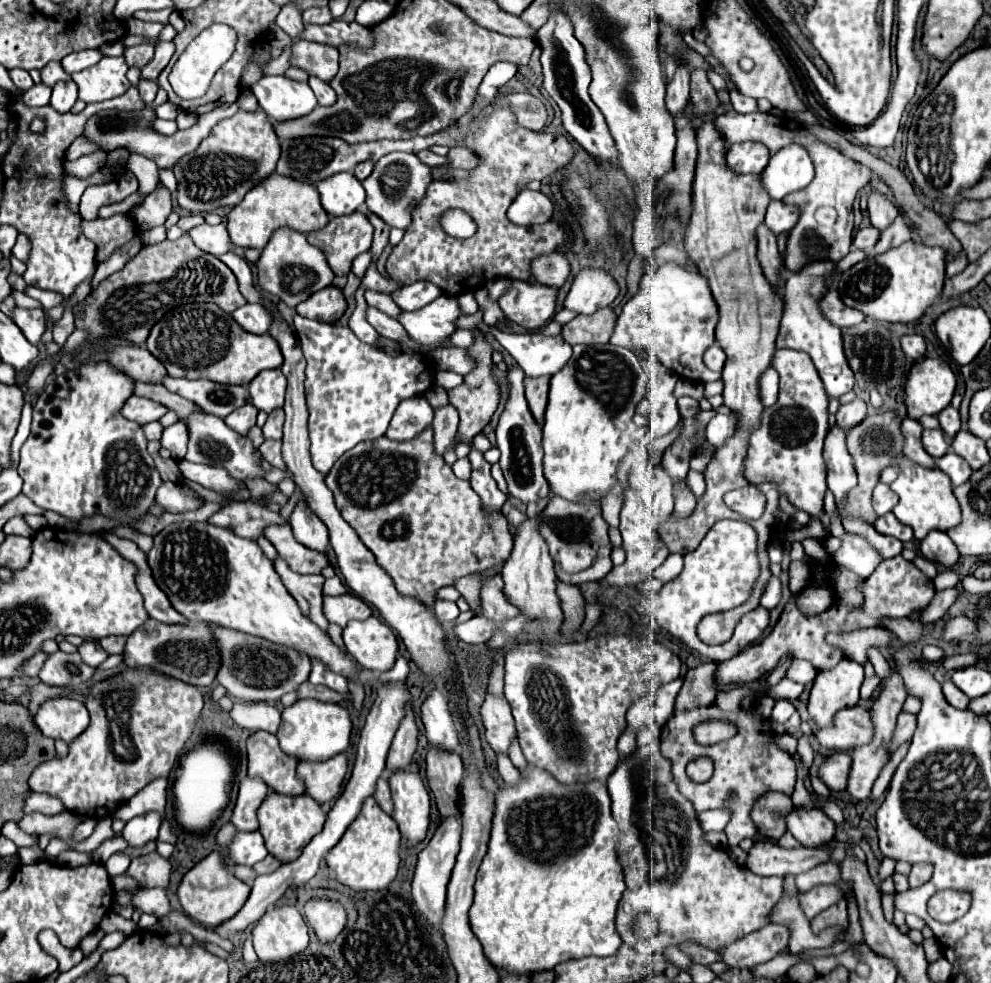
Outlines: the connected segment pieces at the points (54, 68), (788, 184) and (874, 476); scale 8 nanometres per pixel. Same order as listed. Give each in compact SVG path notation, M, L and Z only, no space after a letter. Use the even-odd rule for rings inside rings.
M50 62L50 64L46 64L46 68L42 68L42 82L46 86L52 88L60 80L70 80L70 76L64 72L60 62Z
M790 144L776 152L760 174L760 182L768 192L770 200L782 200L786 194L806 188L812 180L812 160L808 152L798 144Z
M884 412L884 414L874 414L868 416L862 424L858 424L856 428L852 428L846 436L848 440L848 450L854 458L854 466L856 466L856 474L858 474L858 486L852 490L848 504L846 504L846 512L858 514L860 518L868 520L870 524L876 520L876 514L872 510L872 490L878 484L880 472L888 466L896 464L896 458L902 454L902 432L900 432L900 422L894 418L892 412Z

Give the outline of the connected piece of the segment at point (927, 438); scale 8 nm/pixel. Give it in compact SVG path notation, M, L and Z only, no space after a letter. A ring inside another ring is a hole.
M926 428L922 432L922 444L924 444L924 450L932 456L932 458L940 458L948 452L948 442L944 438L944 432L940 428Z

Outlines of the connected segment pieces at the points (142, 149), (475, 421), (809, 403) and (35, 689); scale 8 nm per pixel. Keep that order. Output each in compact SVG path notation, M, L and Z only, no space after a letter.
M220 104L212 112L202 114L198 118L198 124L194 124L188 130L178 130L172 136L164 136L152 128L144 128L144 108L142 110L130 110L130 112L118 112L118 110L102 110L88 118L84 126L84 138L96 146L100 146L106 152L126 148L130 154L140 154L144 158L154 160L160 168L172 168L184 154L190 154L198 148L198 144L210 134L214 124L222 118L230 118L238 112L238 104Z
M478 332L476 334L476 342L468 348L470 354L474 356L474 360L478 362L478 366L464 376L464 384L454 388L450 392L450 404L458 408L460 412L460 426L458 426L458 434L460 434L460 440L462 442L470 442L476 434L482 432L482 428L486 424L490 424L496 408L498 408L498 398L500 398L500 392L498 392L498 384L494 382L492 378L492 348L490 344L484 340L484 336Z
M780 348L772 358L772 368L780 374L778 404L764 408L762 424L750 438L744 464L746 478L750 484L762 484L764 480L776 482L780 492L786 494L798 510L818 516L824 504L828 474L822 458L824 438L828 432L828 396L806 352Z
M38 682L38 684L34 684L32 688L30 688L30 704L28 704L28 710L30 710L30 716L34 716L34 712L36 712L36 708L44 702L44 700L48 700L48 698L59 697L62 694L66 696L72 693L72 690L69 690L66 687L54 687L54 686L46 686L46 684L42 684L42 682Z

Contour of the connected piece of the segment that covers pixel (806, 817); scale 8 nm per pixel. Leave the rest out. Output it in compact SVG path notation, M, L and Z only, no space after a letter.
M794 808L786 816L786 828L804 846L820 846L830 842L836 832L836 824L818 808Z

